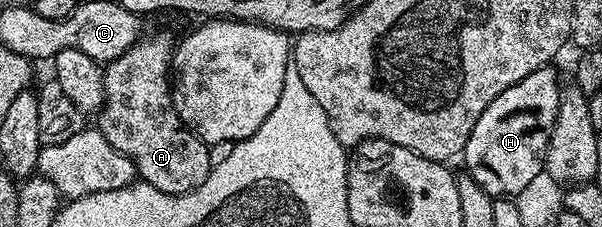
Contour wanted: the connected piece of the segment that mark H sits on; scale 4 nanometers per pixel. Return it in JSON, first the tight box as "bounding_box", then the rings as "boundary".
{"bounding_box":[462,66,562,198],"boundary":[[[545,66],[534,70],[534,74],[526,74],[522,82],[514,82],[486,110],[482,110],[482,118],[474,122],[474,130],[470,130],[468,141],[462,153],[462,161],[466,167],[466,174],[486,190],[486,194],[493,198],[515,198],[519,192],[537,175],[544,171],[544,155],[548,153],[548,135],[552,132],[554,122],[558,118],[558,106],[562,84],[556,81],[555,67]]]}

